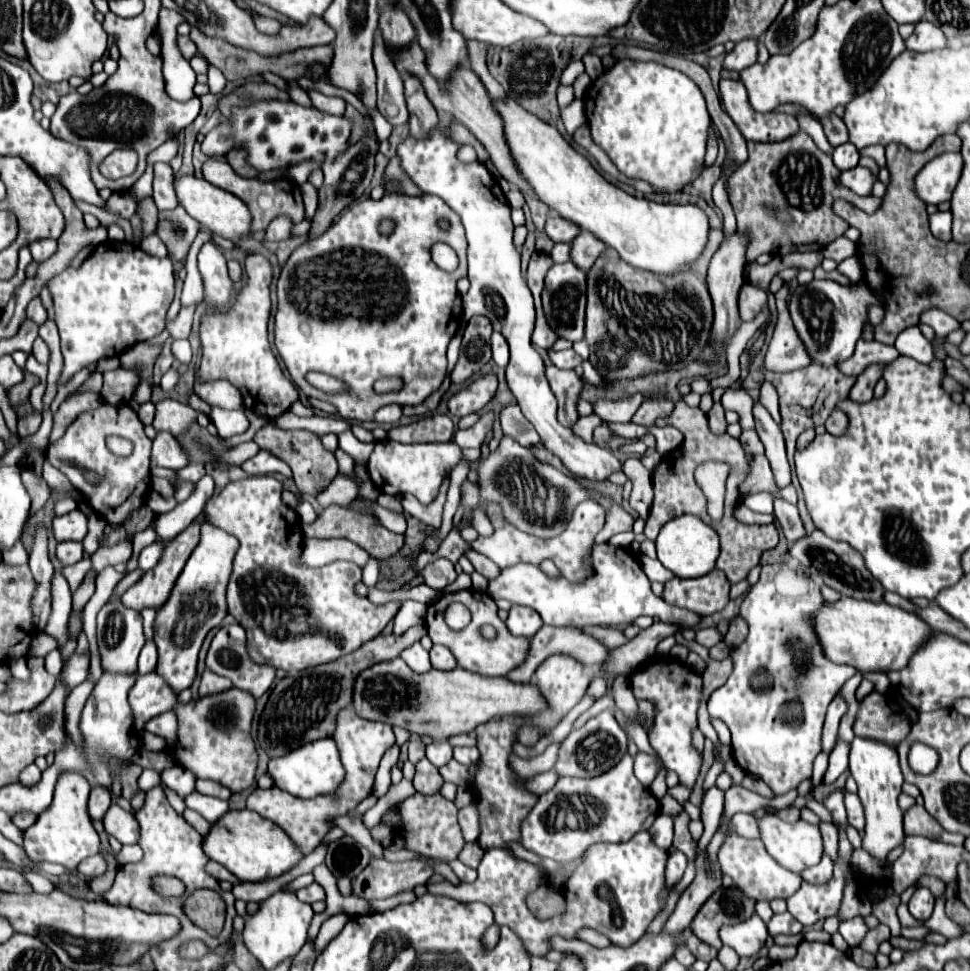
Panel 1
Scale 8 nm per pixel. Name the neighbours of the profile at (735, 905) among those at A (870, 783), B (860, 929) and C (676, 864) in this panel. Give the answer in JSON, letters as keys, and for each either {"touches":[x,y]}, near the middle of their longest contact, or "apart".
{"A":"apart","B":"apart","C":"apart"}

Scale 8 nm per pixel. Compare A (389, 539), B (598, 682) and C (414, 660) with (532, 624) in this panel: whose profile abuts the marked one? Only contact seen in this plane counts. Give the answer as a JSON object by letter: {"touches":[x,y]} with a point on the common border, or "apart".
{"A":"apart","B":"apart","C":"apart"}

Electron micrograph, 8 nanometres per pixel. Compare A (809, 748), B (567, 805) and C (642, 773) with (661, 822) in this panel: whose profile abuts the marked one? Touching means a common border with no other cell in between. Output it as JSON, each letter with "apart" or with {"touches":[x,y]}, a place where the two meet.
{"A":"apart","B":{"touches":[654,821]},"C":"apart"}

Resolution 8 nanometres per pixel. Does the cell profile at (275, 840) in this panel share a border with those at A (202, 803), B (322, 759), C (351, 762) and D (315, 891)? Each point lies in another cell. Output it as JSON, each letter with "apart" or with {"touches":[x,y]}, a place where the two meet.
{"A":{"touches":[221,816]},"B":"apart","C":{"touches":[278,826]},"D":"apart"}

